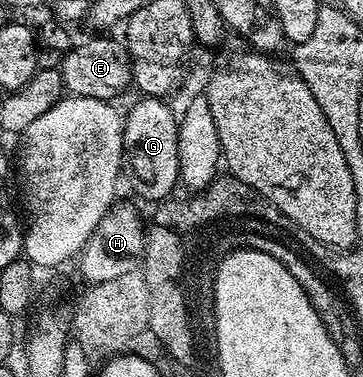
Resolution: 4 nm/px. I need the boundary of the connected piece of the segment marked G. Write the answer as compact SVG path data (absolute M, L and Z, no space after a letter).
M140 97L129 109L124 120L124 161L123 174L132 182L132 187L148 199L164 201L173 194L180 183L180 162L178 161L177 112L167 107L160 97Z

